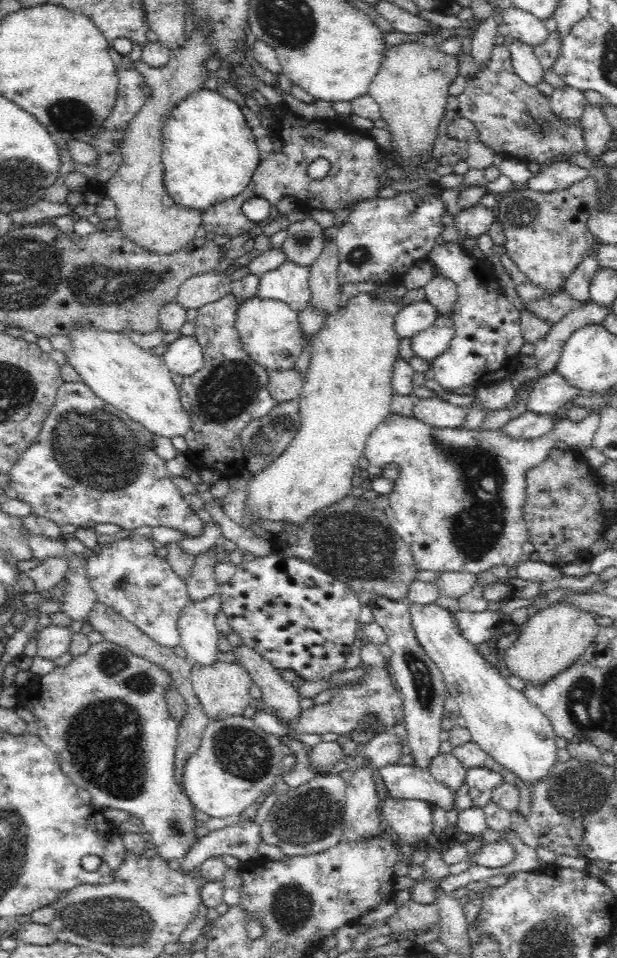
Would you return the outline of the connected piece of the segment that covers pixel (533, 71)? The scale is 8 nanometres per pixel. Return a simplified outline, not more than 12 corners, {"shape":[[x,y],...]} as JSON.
{"shape":[[533,46],[508,47],[516,74],[530,86],[543,81]]}

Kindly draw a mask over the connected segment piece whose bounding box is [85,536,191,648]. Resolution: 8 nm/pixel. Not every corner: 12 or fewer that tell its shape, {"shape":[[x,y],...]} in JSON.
{"shape":[[130,536],[88,557],[100,603],[160,646],[180,646],[191,598],[156,543]]}

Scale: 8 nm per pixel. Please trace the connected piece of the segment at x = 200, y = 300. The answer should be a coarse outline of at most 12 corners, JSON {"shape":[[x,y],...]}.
{"shape":[[218,270],[185,280],[175,300],[197,310],[229,294]]}

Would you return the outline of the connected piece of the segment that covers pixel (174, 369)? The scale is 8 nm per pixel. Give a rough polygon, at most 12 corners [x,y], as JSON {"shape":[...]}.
{"shape":[[181,335],[161,358],[172,374],[188,376],[202,368],[196,336]]}

